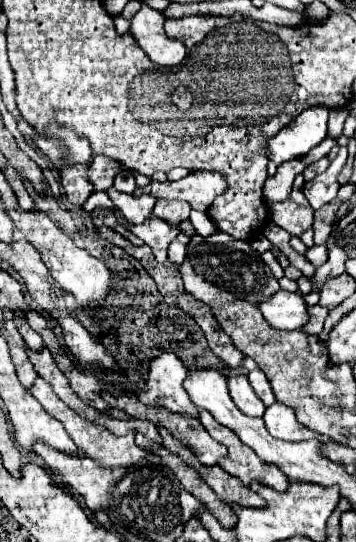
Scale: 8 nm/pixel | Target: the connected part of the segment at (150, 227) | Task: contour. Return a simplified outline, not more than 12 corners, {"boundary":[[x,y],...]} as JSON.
{"boundary":[[117,208],[113,212],[137,238],[153,250],[165,250],[181,232],[159,218],[129,226]]}

